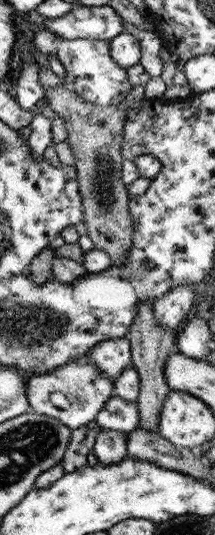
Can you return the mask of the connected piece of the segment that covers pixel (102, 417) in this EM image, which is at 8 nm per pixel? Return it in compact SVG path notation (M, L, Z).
M113 395L99 408L92 426L98 430L118 430L125 433L137 429L137 422L139 422L137 401L125 401Z

